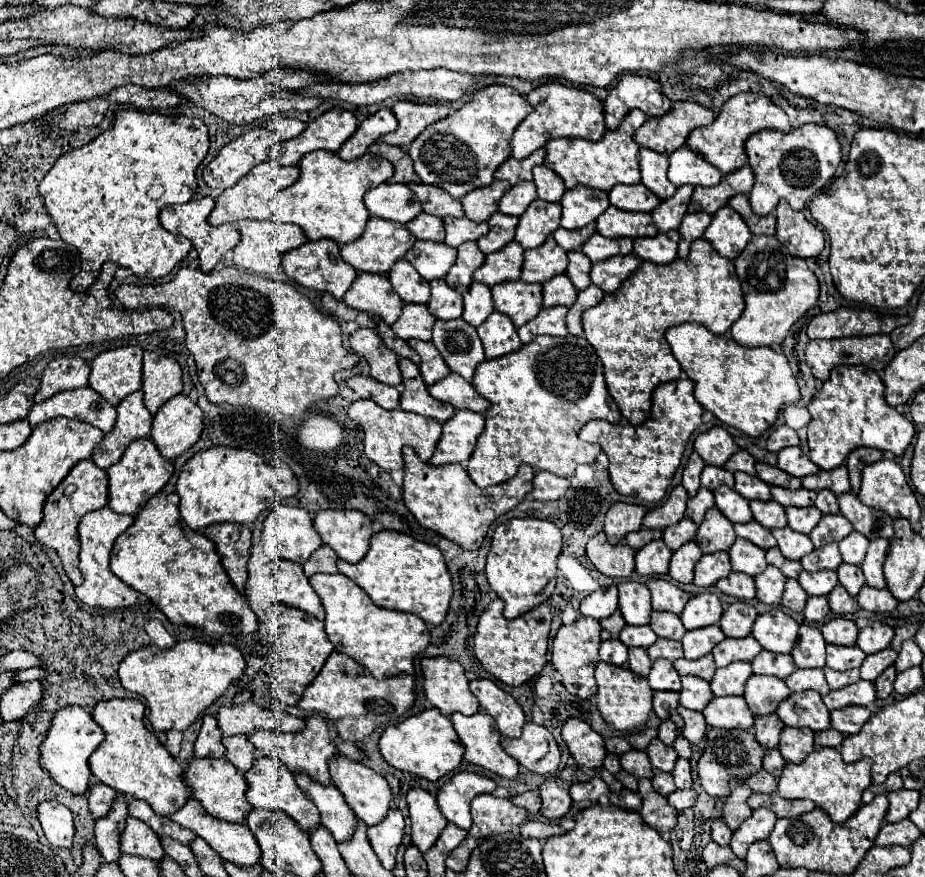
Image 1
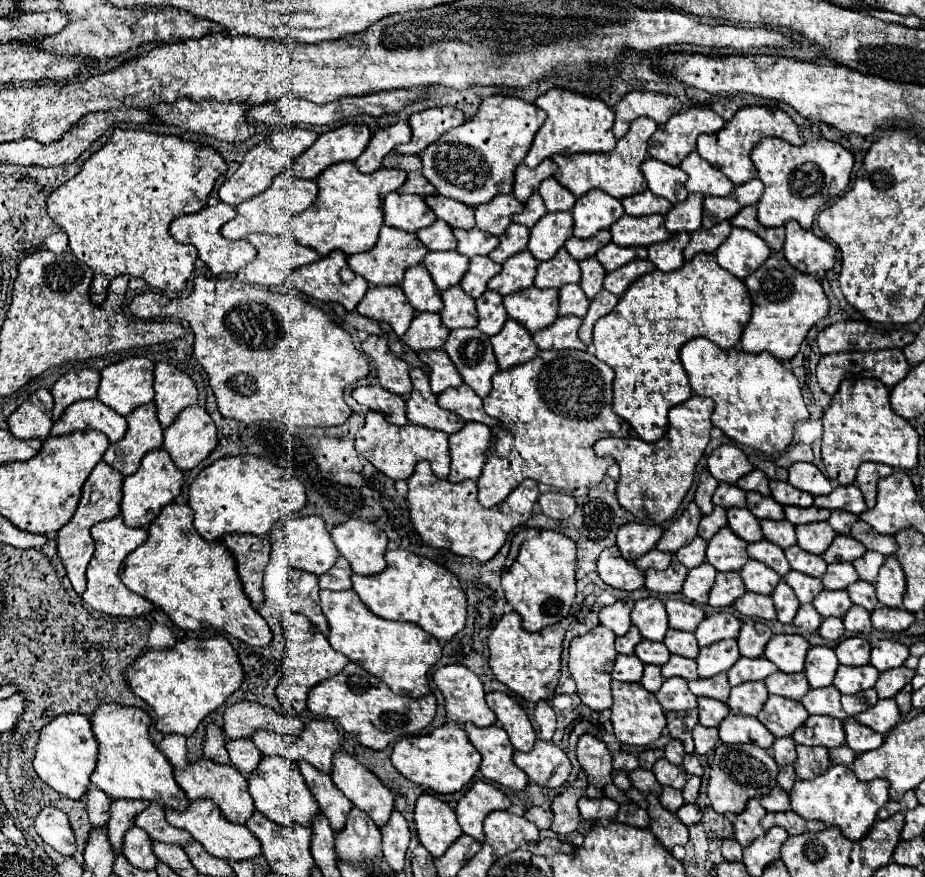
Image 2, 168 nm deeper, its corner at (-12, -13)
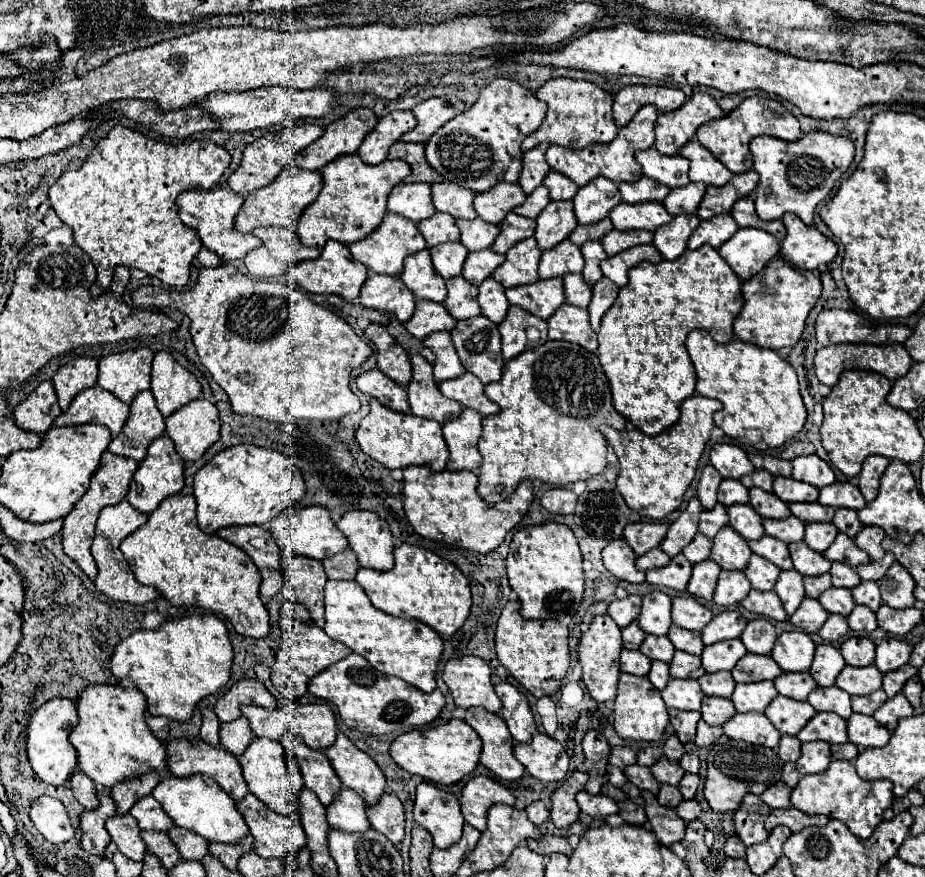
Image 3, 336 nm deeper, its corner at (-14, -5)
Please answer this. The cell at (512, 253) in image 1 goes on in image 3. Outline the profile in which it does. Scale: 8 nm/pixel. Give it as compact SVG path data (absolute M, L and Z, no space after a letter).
M530 236L508 250L506 262L494 270L492 278L498 280L504 288L532 284L538 280L540 256L542 256L542 250L538 248L534 236Z

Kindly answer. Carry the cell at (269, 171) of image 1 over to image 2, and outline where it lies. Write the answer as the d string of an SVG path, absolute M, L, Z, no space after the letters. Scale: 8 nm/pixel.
M282 172L274 178L274 182L270 184L268 190L264 190L262 194L244 200L238 208L236 208L236 218L226 222L222 226L222 236L228 240L238 240L238 238L246 238L252 232L260 232L260 234L278 234L278 236L292 236L292 230L288 226L290 218L300 214L302 210L306 210L318 194L318 186L314 180L302 180L296 178L288 172Z

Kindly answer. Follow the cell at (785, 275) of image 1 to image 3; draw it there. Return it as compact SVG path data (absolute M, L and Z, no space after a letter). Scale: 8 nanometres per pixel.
M778 256L770 264L766 264L766 268L758 276L752 276L742 284L744 306L734 320L734 334L740 340L756 344L760 348L790 348L800 340L804 320L820 298L820 292L822 284L814 272L802 272Z

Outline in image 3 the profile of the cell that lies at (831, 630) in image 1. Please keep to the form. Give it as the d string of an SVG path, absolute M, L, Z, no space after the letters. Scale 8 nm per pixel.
M864 636L848 638L840 648L848 666L870 666L874 662L874 650L874 642Z

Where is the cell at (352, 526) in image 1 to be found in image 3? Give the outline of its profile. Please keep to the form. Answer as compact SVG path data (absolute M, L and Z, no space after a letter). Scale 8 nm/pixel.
M352 510L338 522L350 548L356 552L360 566L374 570L390 570L394 566L394 542L386 520L376 512Z

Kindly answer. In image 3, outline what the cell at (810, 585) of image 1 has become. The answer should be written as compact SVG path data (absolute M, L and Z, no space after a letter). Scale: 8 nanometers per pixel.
M830 588L830 592L824 592L818 602L822 604L822 608L830 614L840 614L840 616L848 616L854 608L854 600L852 600L852 592L846 588Z

